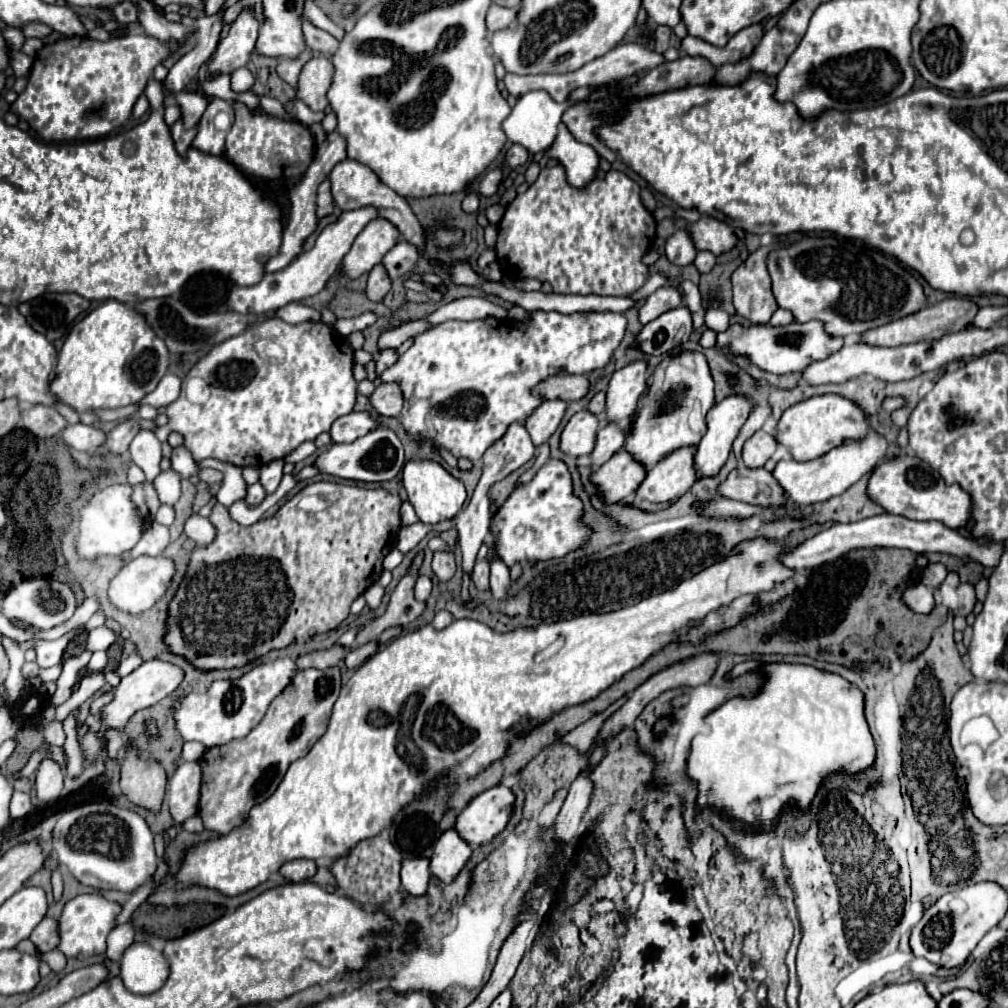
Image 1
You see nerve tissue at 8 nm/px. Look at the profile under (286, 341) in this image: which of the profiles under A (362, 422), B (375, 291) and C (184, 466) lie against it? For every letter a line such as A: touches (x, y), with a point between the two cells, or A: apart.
A: touches (339, 417)
B: apart
C: touches (190, 453)

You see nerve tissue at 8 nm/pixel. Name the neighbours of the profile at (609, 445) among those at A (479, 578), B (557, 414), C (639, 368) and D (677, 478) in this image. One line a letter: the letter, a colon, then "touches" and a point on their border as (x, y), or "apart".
A: apart
B: apart
C: touches (611, 421)
D: apart

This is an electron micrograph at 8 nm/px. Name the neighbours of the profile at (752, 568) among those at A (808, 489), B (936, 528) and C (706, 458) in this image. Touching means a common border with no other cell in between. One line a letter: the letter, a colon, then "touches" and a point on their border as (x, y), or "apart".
A: apart
B: touches (783, 564)
C: apart

